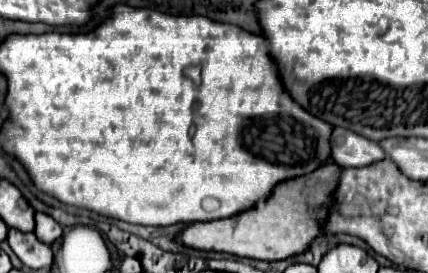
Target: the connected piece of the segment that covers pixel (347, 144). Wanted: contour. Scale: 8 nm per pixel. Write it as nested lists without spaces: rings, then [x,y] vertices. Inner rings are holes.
[[[334,128],[332,132],[332,158],[336,164],[346,168],[370,166],[388,158],[384,148],[378,142],[372,142],[352,130]]]

